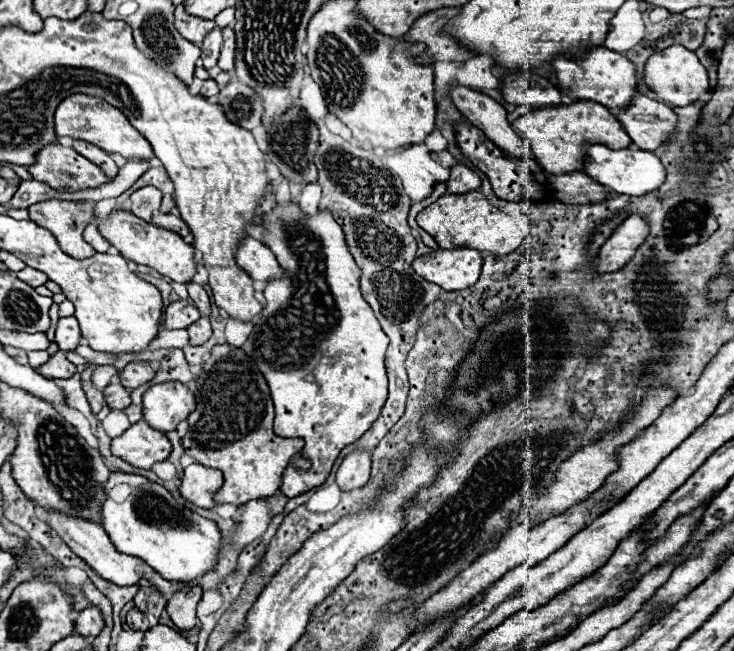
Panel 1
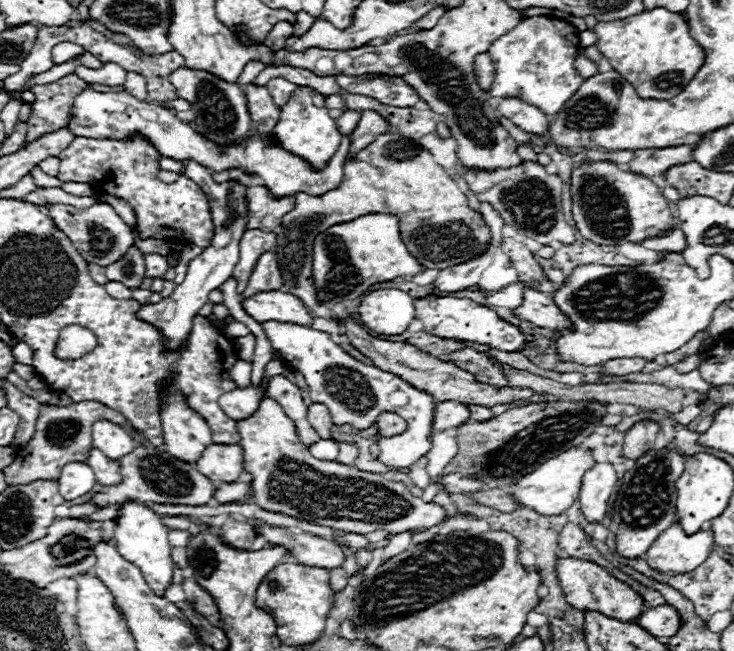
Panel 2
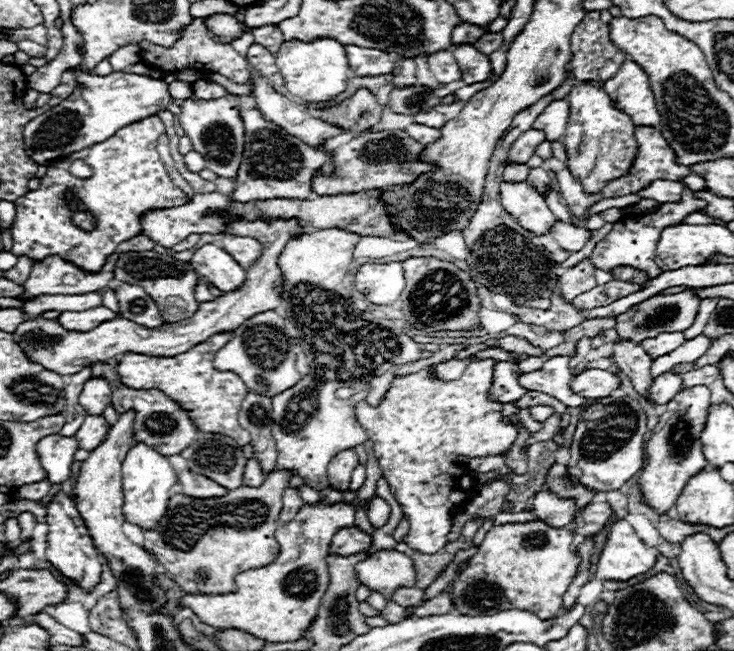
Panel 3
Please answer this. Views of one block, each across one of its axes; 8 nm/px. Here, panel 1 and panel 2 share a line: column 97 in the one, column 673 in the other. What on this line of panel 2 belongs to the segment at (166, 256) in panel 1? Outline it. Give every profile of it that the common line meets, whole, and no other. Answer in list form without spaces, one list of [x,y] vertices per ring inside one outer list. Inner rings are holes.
[[[588,160],[572,168],[570,176],[572,216],[580,234],[596,244],[640,242],[646,236],[658,236],[674,222],[668,200],[660,188],[646,176],[620,170],[610,160]]]

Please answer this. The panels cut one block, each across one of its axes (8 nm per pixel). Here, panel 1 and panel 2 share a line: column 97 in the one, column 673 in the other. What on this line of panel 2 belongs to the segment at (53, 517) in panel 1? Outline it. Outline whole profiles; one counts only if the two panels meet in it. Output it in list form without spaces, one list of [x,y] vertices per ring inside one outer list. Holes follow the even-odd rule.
[[[674,522],[658,540],[654,540],[652,548],[644,554],[648,564],[660,572],[684,574],[698,568],[712,552],[714,532],[698,530],[694,534],[686,534],[680,522]]]

